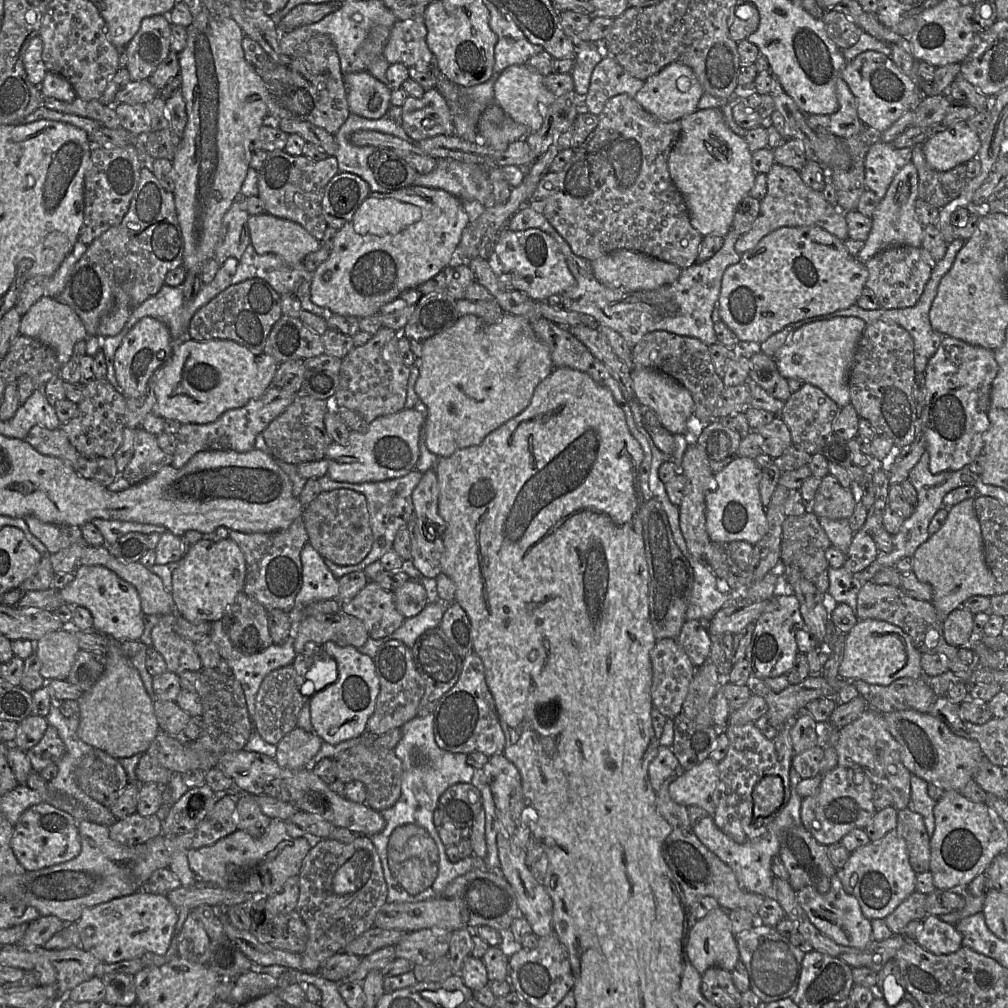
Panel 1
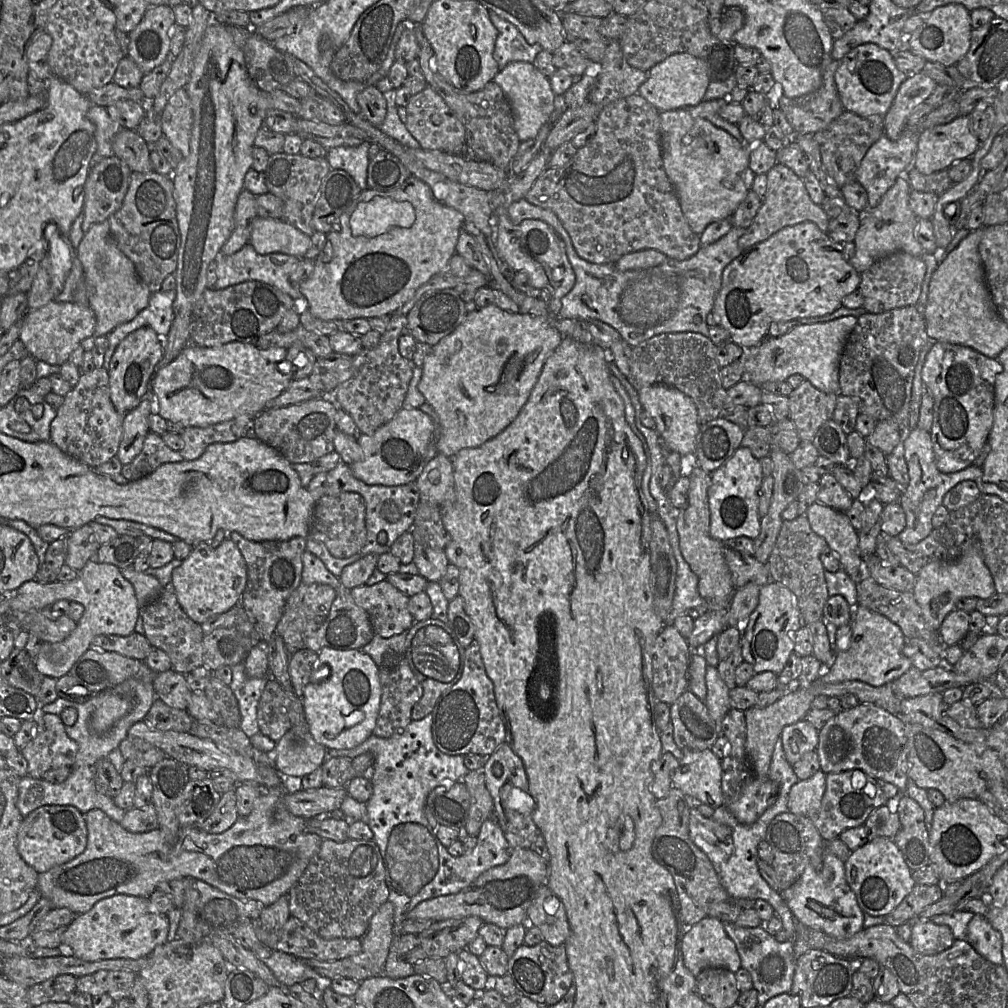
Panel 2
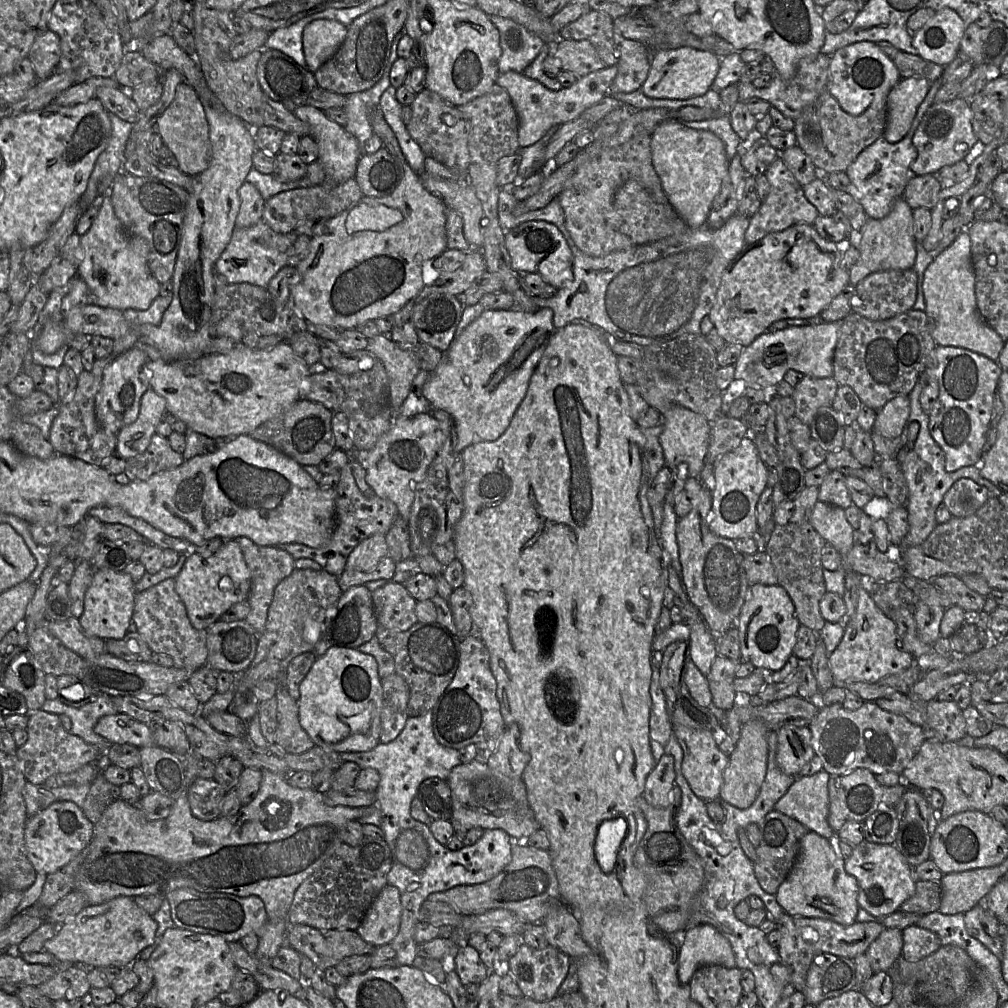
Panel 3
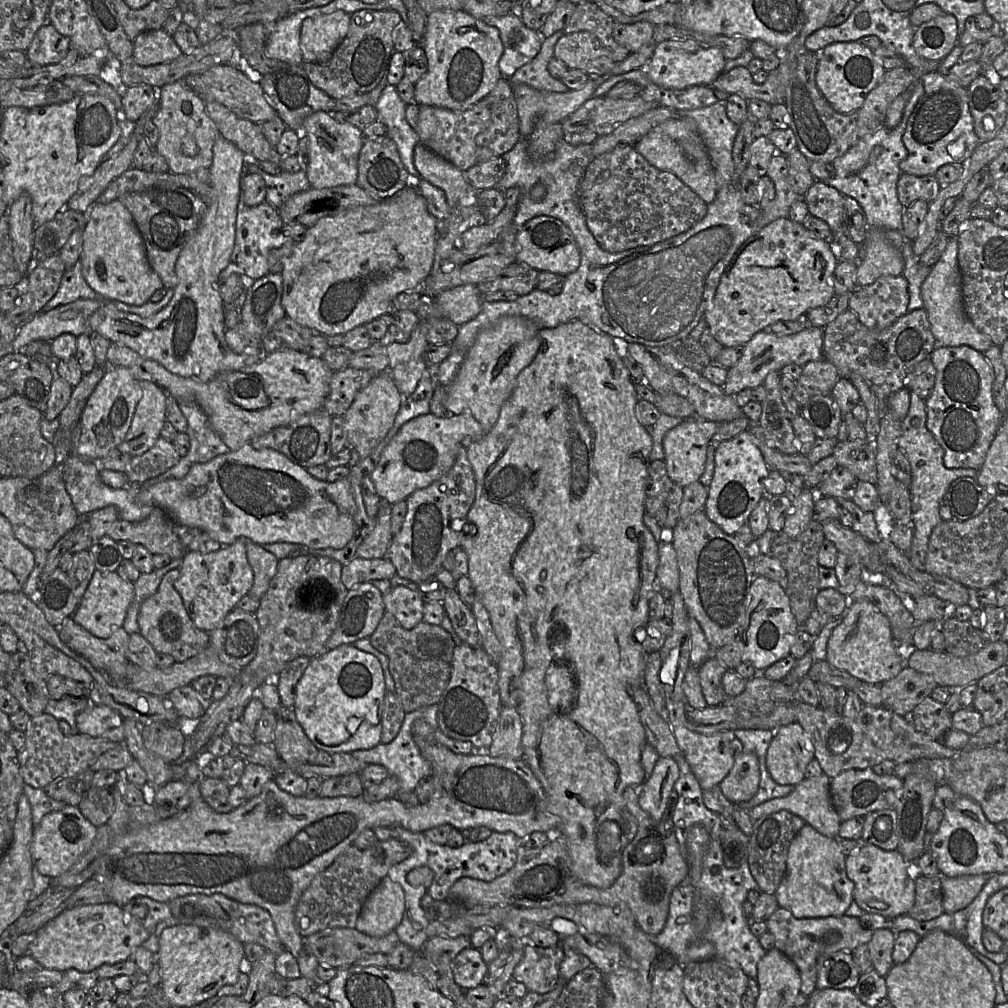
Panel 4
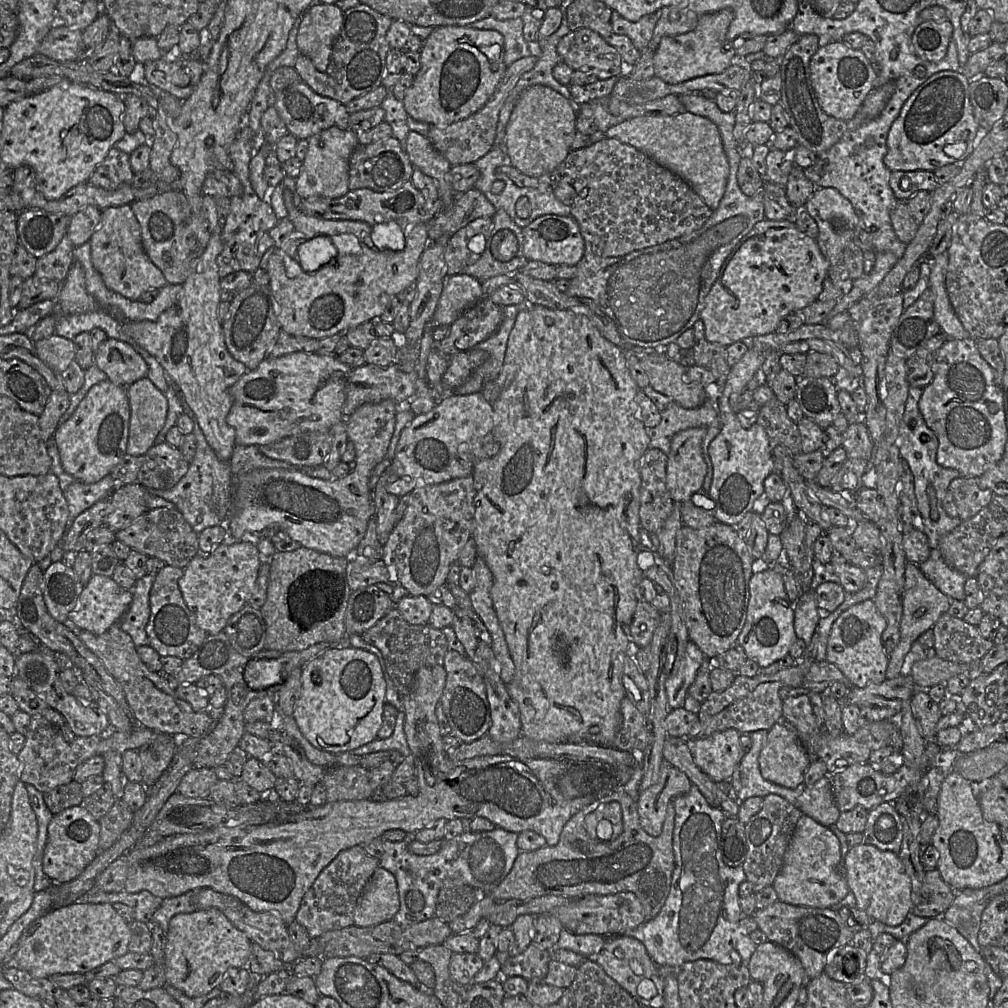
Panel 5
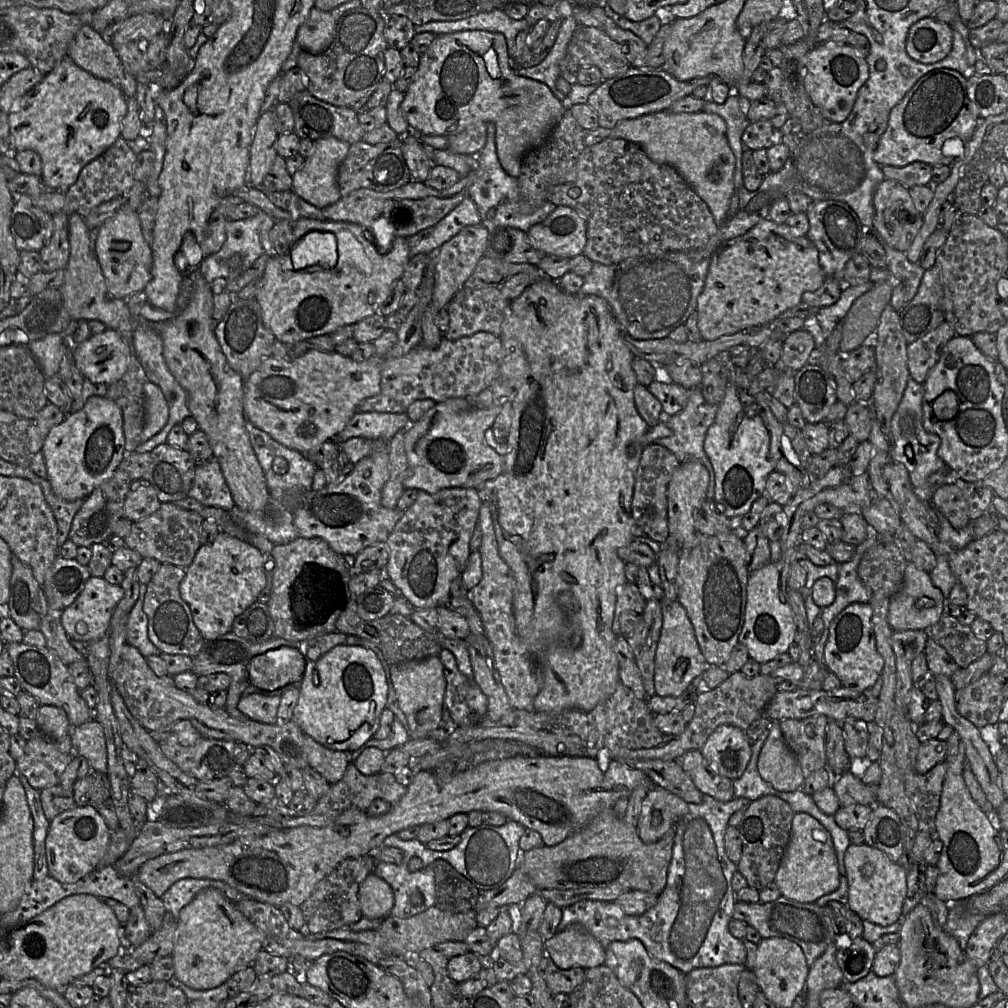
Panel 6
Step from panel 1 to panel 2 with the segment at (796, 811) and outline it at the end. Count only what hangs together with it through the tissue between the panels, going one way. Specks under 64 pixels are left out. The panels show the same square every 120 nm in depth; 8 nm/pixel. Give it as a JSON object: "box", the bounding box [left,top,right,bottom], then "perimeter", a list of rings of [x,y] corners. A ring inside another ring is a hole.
{"box":[689,738,799,934],"perimeter":[[[779,738],[775,745],[772,760],[768,772],[768,778],[777,783],[779,786],[779,794],[776,802],[770,806],[760,818],[751,825],[739,823],[730,813],[725,805],[721,805],[714,810],[710,818],[704,817],[697,809],[692,806],[690,808],[689,817],[689,836],[694,844],[700,848],[712,862],[721,885],[726,889],[731,900],[736,899],[763,899],[771,904],[783,924],[783,930],[788,934],[795,934],[795,917],[787,906],[780,892],[772,889],[767,881],[765,881],[759,873],[758,860],[758,844],[765,840],[767,827],[770,822],[779,814],[789,812],[787,807],[788,794],[792,786],[799,781],[794,773],[793,766],[786,760],[782,746],[782,740]],[[719,824],[728,825],[732,829],[732,836],[719,840],[715,834],[715,827]]]}

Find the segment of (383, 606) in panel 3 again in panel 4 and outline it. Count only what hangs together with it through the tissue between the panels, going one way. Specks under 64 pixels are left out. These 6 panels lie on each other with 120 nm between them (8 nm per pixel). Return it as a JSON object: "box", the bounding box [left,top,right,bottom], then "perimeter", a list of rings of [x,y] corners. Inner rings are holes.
{"box":[383,586,424,629],"perimeter":[[[405,586],[391,587],[383,594],[385,611],[394,615],[405,629],[412,629],[423,621],[424,601],[417,590]]]}

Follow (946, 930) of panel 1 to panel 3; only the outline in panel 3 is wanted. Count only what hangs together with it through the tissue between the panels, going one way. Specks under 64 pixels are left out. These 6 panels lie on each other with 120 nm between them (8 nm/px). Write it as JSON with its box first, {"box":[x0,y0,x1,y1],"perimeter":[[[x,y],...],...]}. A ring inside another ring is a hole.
{"box":[901,925,941,962],"perimeter":[[[911,925],[902,930],[903,947],[901,956],[910,962],[919,961],[941,947],[939,937],[932,931]]]}

